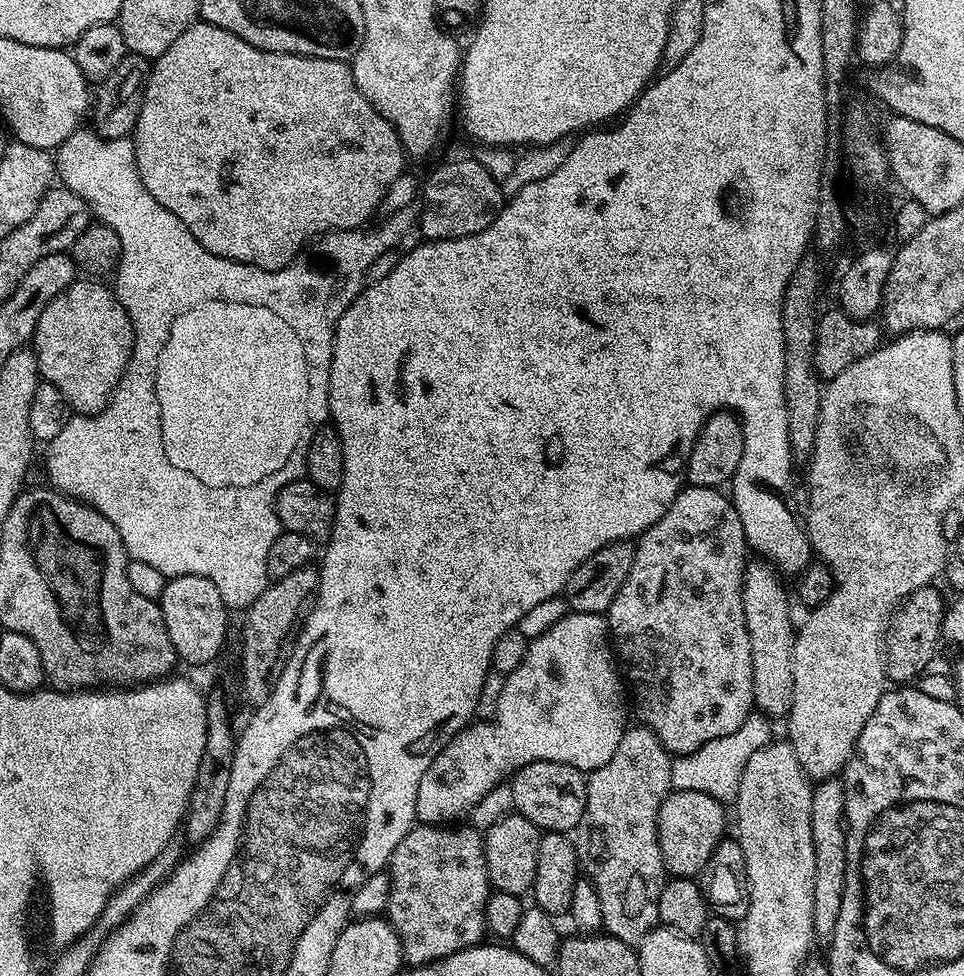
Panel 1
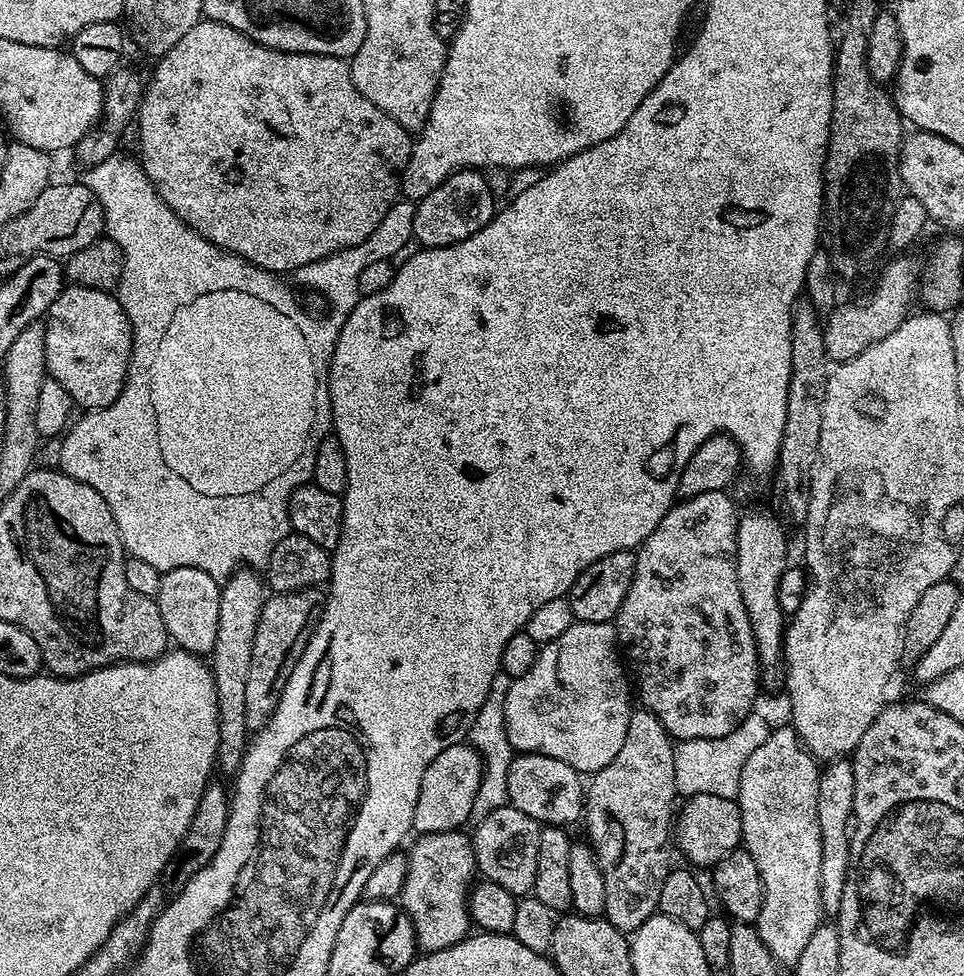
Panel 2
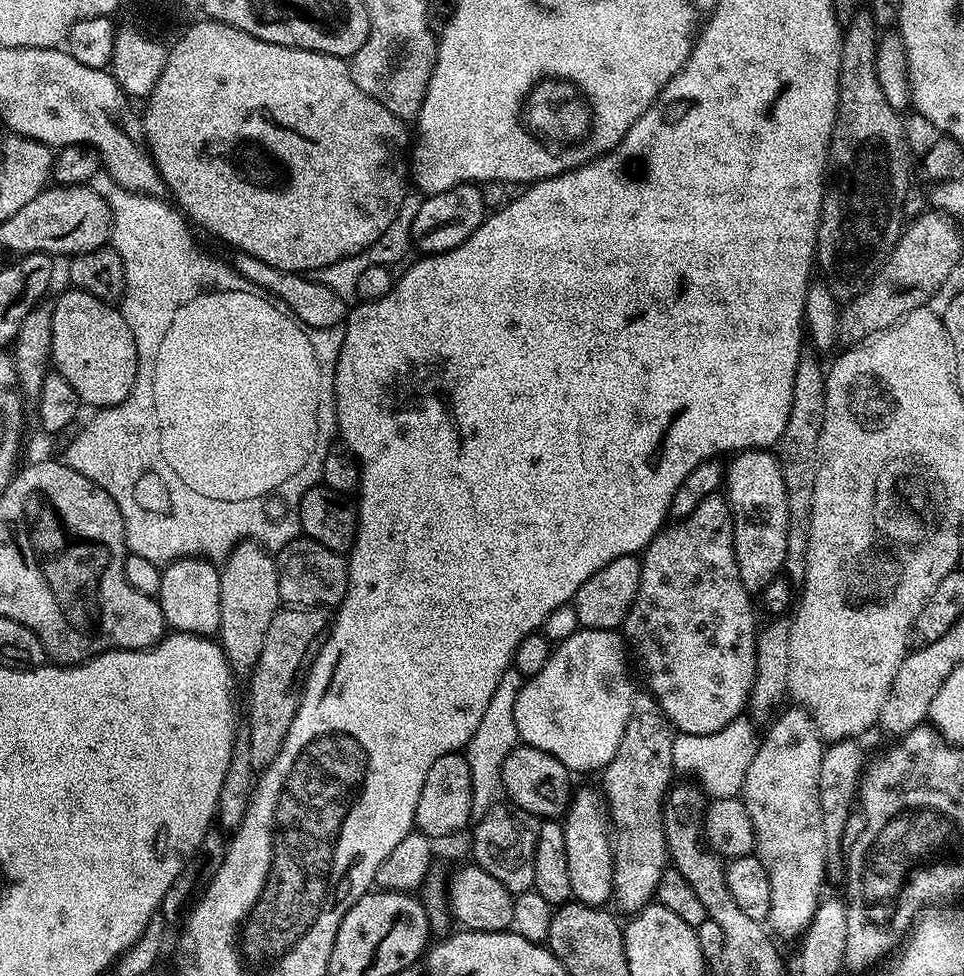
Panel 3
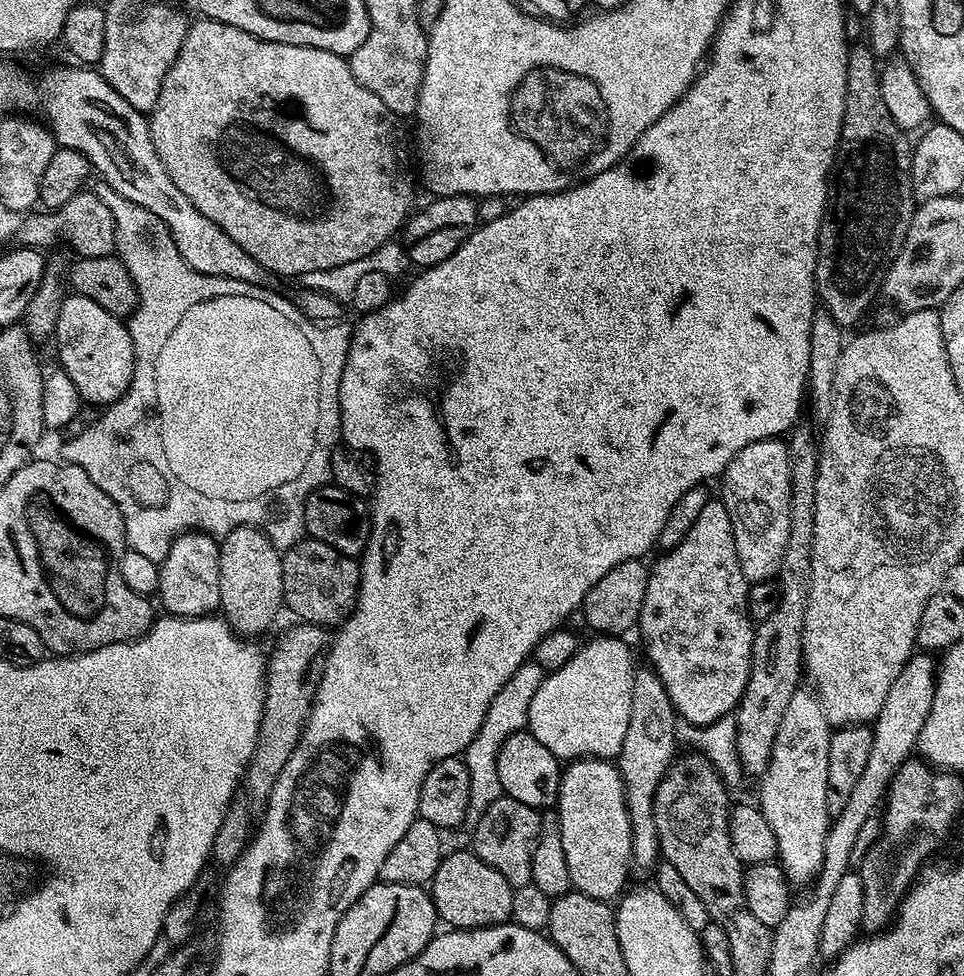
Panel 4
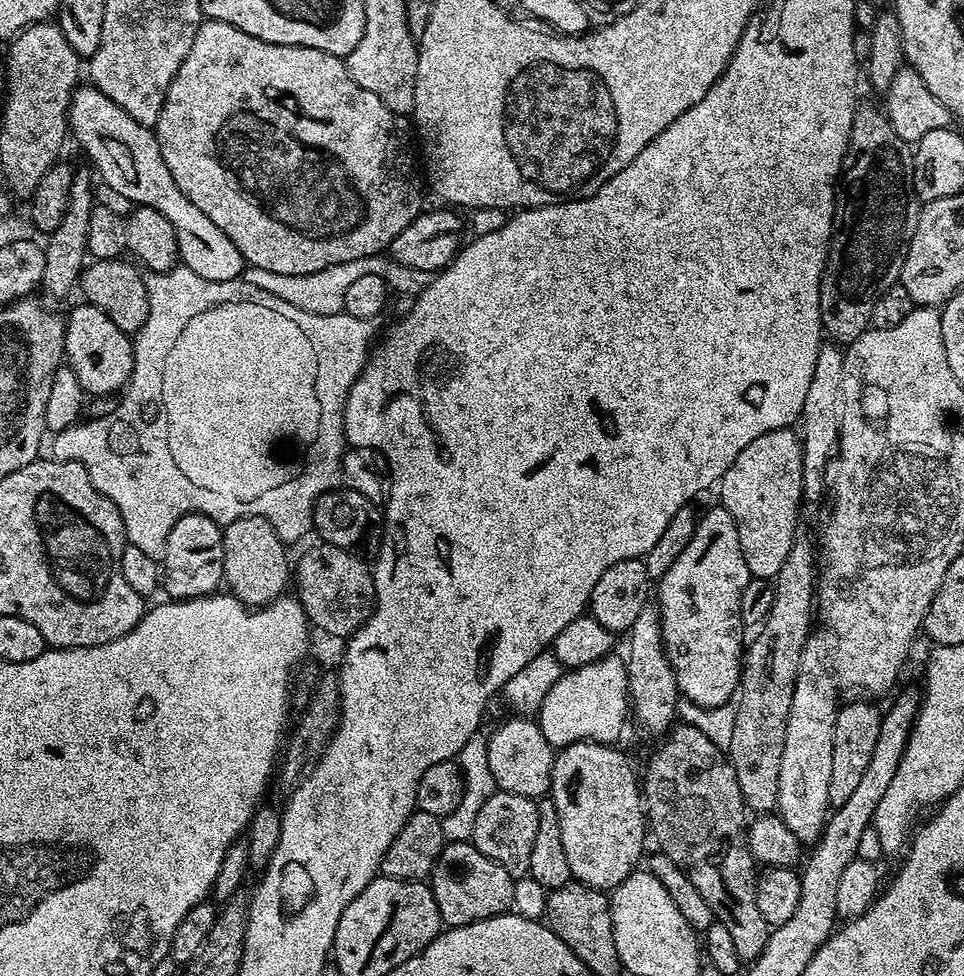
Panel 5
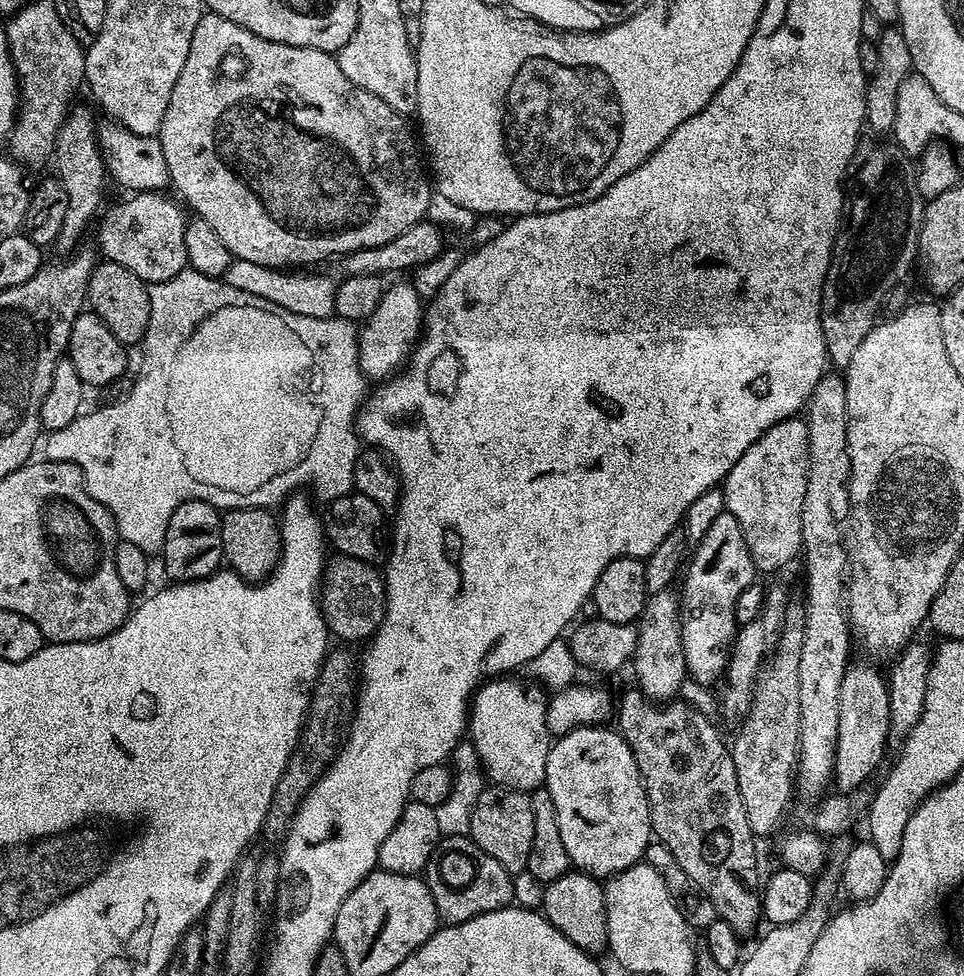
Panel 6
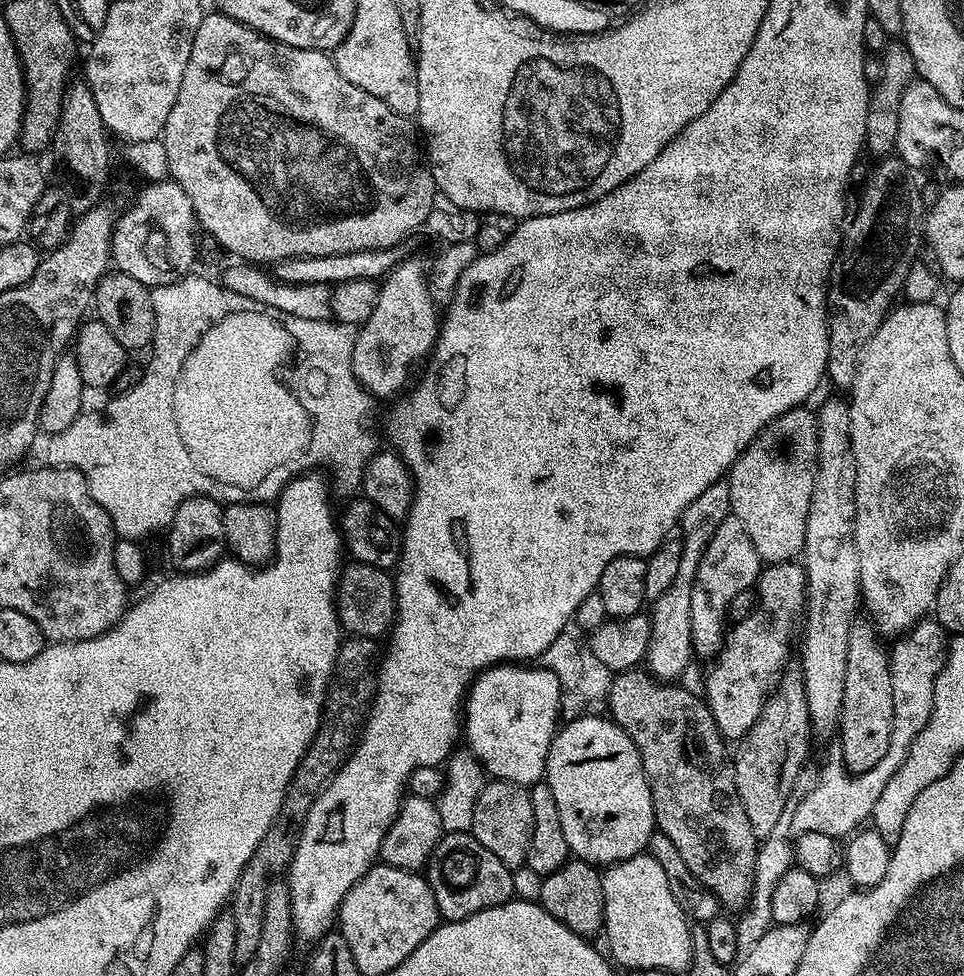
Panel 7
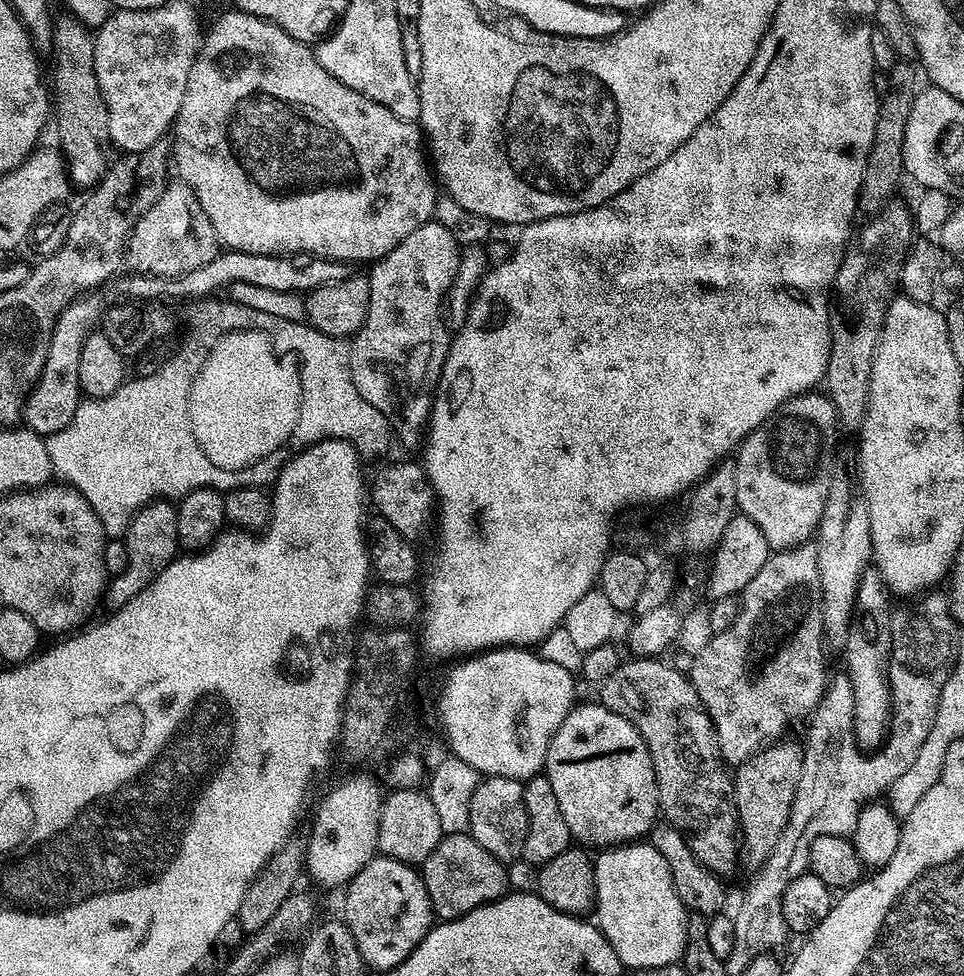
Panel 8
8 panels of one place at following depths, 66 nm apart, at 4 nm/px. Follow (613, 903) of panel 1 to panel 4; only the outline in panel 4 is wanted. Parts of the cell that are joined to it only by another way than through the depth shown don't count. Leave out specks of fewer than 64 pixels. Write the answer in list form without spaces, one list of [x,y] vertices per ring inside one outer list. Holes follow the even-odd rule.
[[[637,667],[633,671],[634,686],[630,698],[630,726],[618,757],[620,777],[624,783],[624,797],[632,823],[632,863],[637,869],[655,869],[660,856],[660,843],[654,826],[654,794],[667,774],[668,767],[677,759],[678,741],[675,726],[678,721],[676,708],[666,694],[662,678],[651,667]]]

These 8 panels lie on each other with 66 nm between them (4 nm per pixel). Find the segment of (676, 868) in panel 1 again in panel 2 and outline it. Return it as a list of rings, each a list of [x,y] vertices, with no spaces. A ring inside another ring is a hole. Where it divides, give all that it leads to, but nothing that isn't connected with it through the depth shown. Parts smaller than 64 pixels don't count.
[[[699,793],[687,797],[683,803],[679,805],[674,816],[674,848],[689,860],[687,861],[689,865],[697,864],[692,865],[697,869],[711,869],[722,858],[726,858],[741,847],[742,814],[735,799],[720,798],[717,794]]]

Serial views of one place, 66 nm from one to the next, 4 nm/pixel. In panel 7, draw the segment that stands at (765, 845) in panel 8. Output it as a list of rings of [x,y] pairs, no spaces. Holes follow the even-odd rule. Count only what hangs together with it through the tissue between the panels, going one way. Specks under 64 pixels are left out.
[[[797,671],[791,672],[777,685],[775,694],[760,712],[752,729],[739,741],[737,748],[740,749],[734,752],[738,798],[742,802],[742,810],[746,810],[746,818],[750,818],[750,826],[757,838],[770,835],[779,826],[780,819],[783,816],[785,819],[793,799],[796,779],[808,756],[808,739],[814,731],[808,719],[804,677]]]

